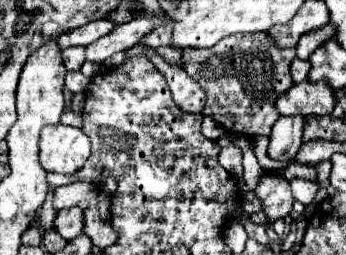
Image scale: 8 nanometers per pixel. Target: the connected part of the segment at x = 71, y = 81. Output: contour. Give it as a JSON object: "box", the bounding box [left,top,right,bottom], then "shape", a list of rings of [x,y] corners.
{"box":[66,71,90,93],"shape":[[[68,71],[66,73],[66,87],[78,87],[78,93],[86,91],[86,87],[90,85],[90,79],[84,77],[82,71]]]}

